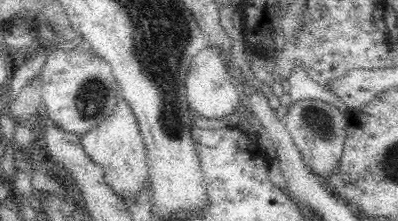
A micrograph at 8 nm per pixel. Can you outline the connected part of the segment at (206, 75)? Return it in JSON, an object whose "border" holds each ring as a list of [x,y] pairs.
{"border":[[[212,47],[204,48],[192,59],[192,63],[185,82],[186,98],[192,112],[210,120],[224,119],[236,113],[240,97],[236,85],[228,79],[227,68],[222,64],[218,51]]]}

